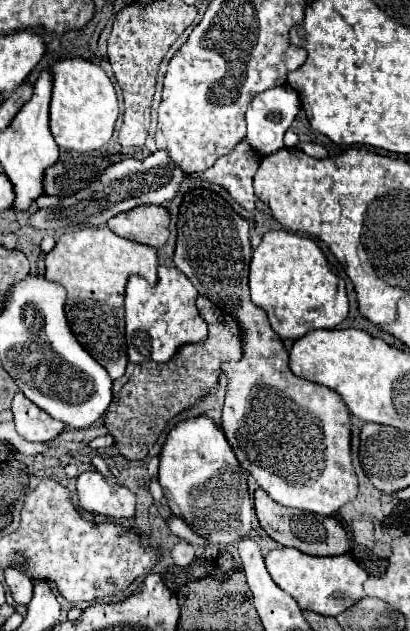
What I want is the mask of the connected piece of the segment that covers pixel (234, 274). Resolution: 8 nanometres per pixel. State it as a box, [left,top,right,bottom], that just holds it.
[173,188,357,516]

